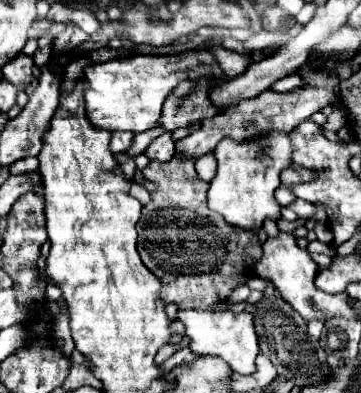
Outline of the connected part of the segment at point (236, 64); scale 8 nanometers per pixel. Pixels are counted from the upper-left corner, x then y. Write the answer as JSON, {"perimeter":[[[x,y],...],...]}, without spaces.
{"perimeter":[[[213,46],[213,54],[217,54],[217,62],[221,62],[221,66],[225,66],[225,70],[229,70],[229,74],[237,74],[239,76],[251,64],[249,56],[225,50],[221,46]]]}

